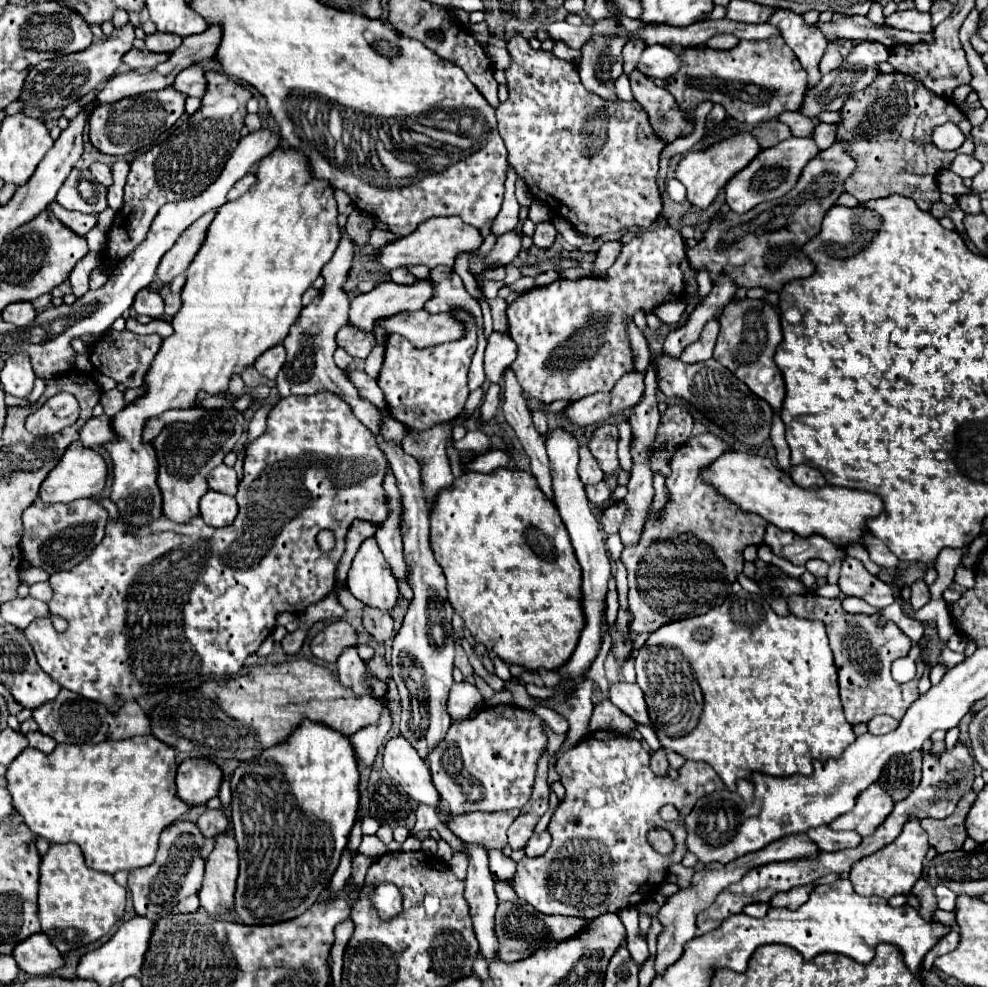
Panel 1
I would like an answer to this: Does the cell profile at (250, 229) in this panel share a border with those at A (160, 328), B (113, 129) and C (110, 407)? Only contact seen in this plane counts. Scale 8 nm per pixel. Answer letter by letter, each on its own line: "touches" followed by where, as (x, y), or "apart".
A: touches (172, 330)
B: apart
C: touches (118, 411)

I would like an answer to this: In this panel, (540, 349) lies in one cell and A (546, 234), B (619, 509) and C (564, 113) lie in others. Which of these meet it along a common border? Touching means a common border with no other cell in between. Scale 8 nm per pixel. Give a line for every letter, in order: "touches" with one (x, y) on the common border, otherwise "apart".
A: apart
B: apart
C: touches (647, 228)

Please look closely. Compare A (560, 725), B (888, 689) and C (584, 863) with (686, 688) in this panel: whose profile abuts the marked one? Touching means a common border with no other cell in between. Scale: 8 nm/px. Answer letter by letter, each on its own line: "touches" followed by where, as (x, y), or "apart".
A: apart
B: touches (833, 661)
C: touches (711, 767)

